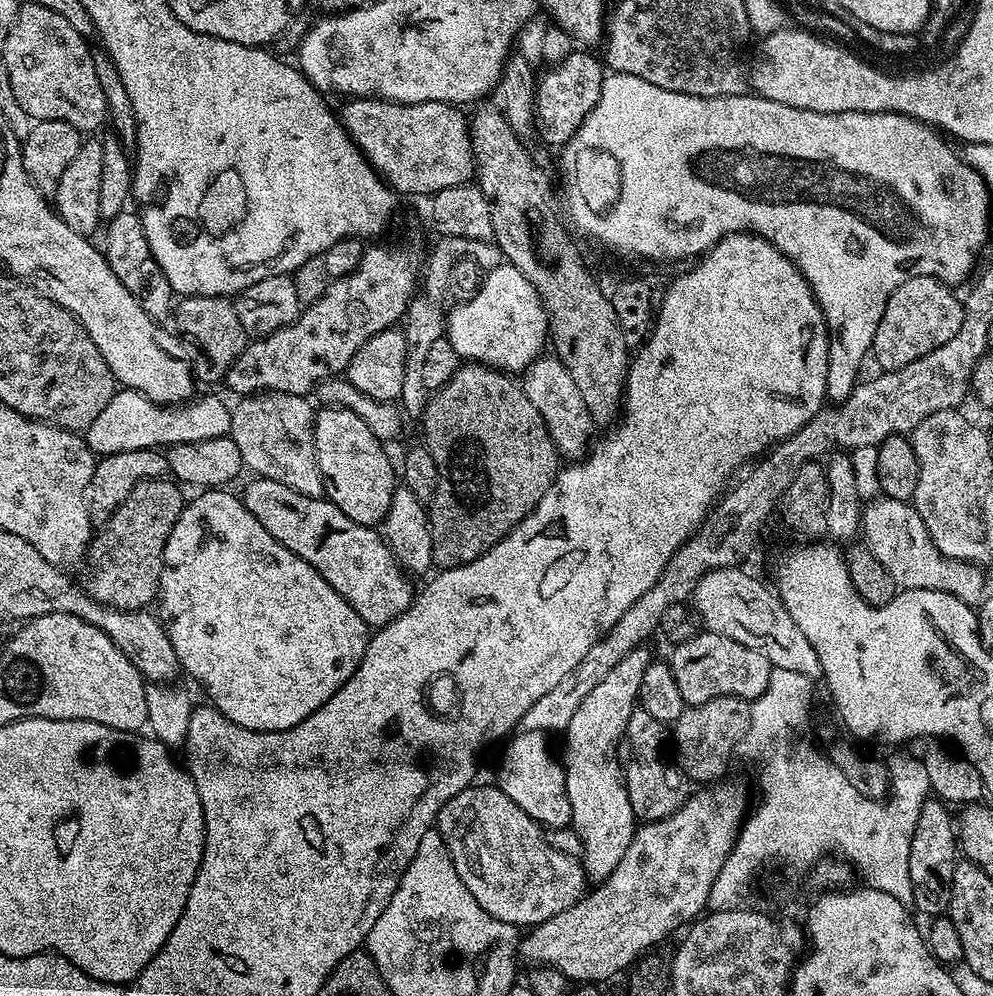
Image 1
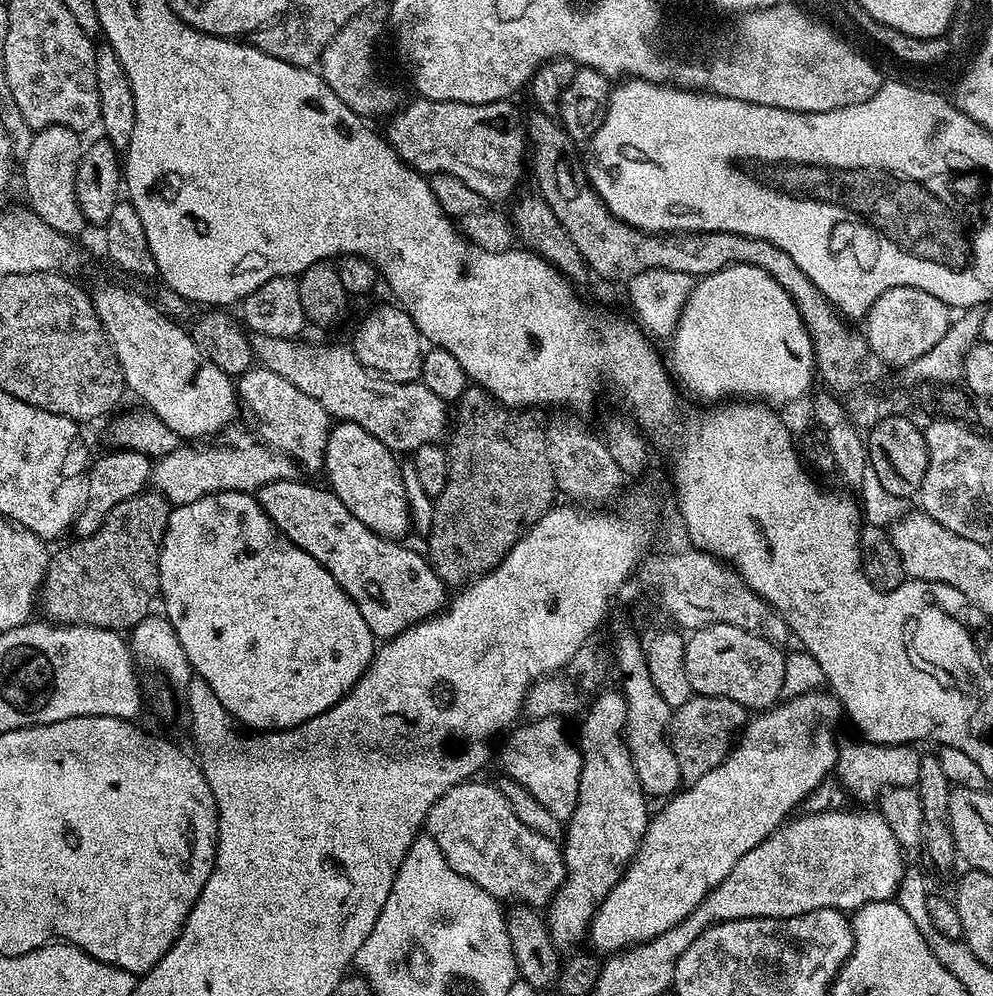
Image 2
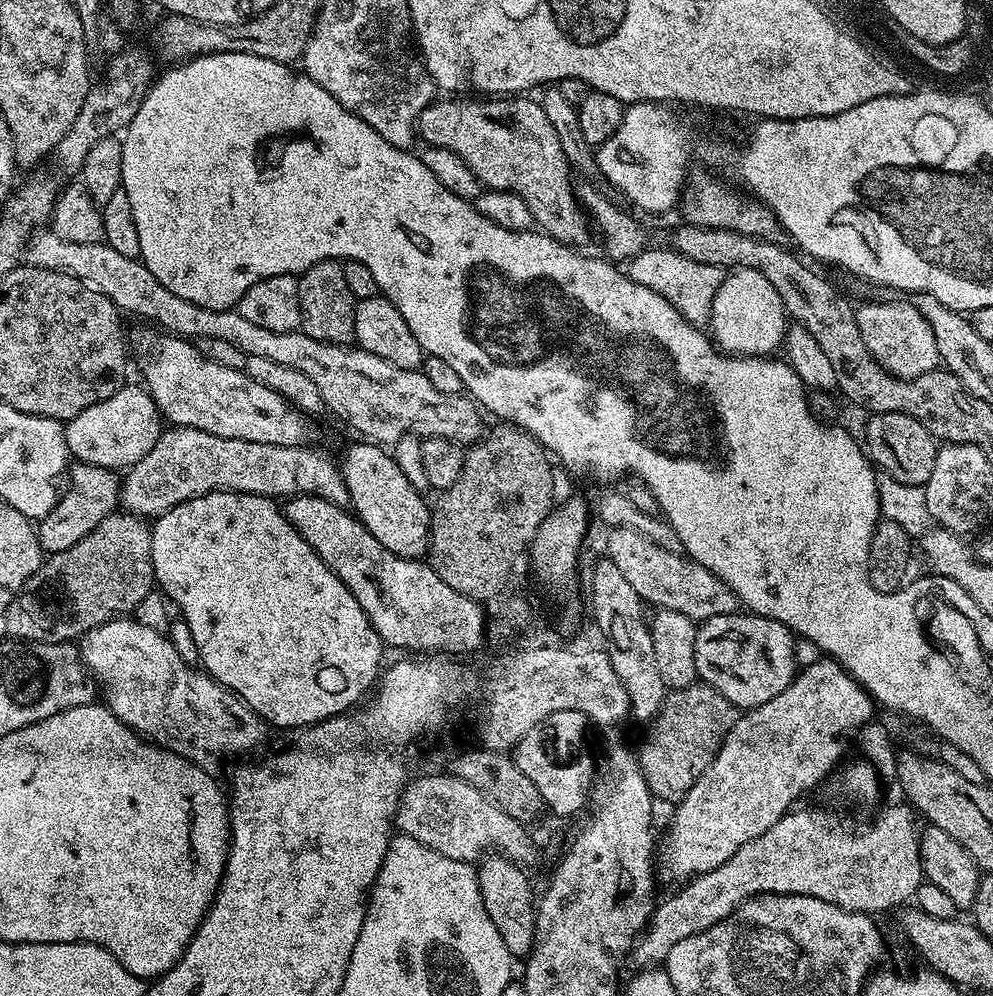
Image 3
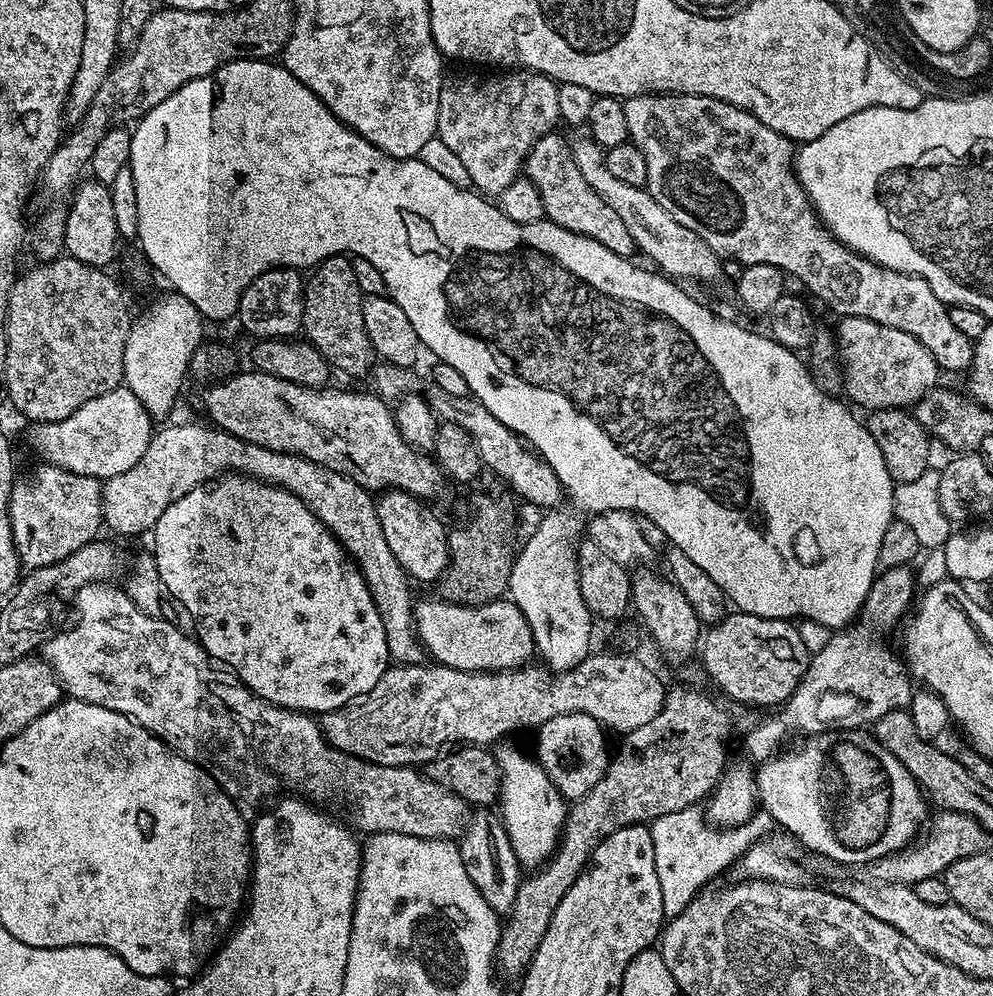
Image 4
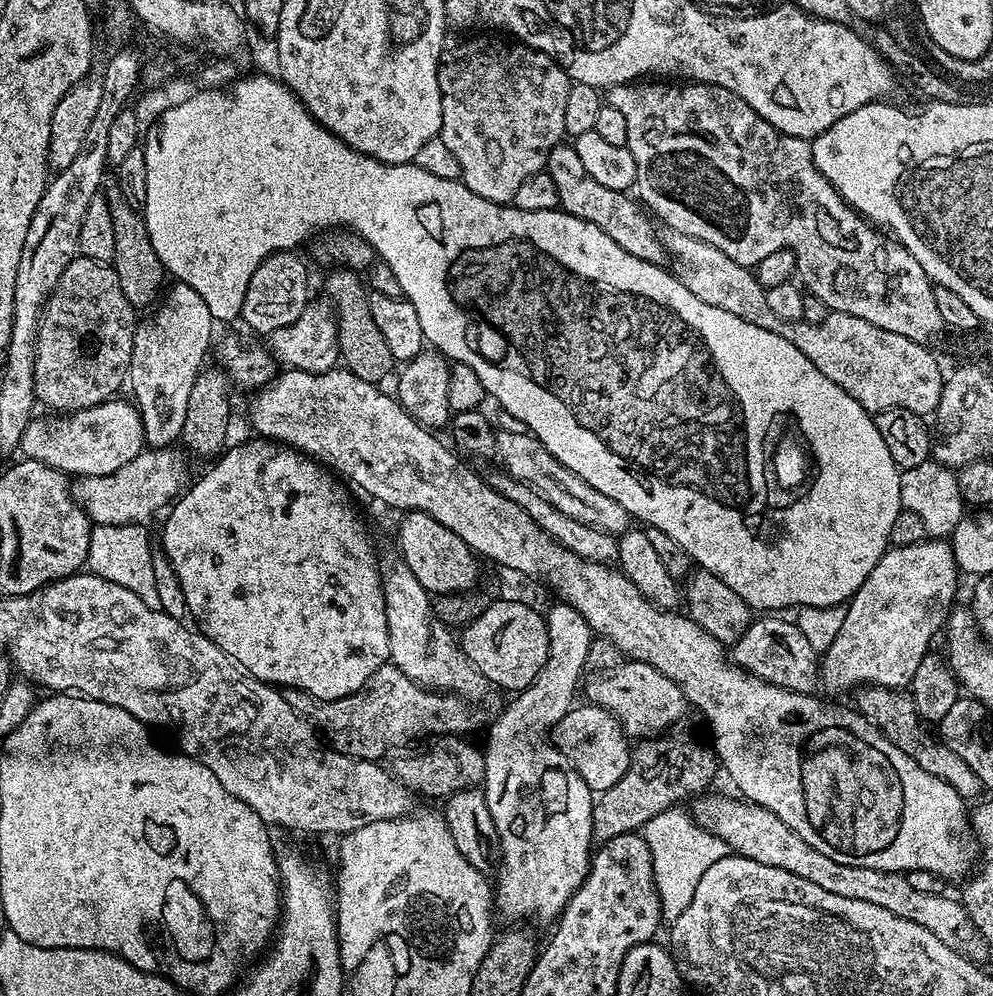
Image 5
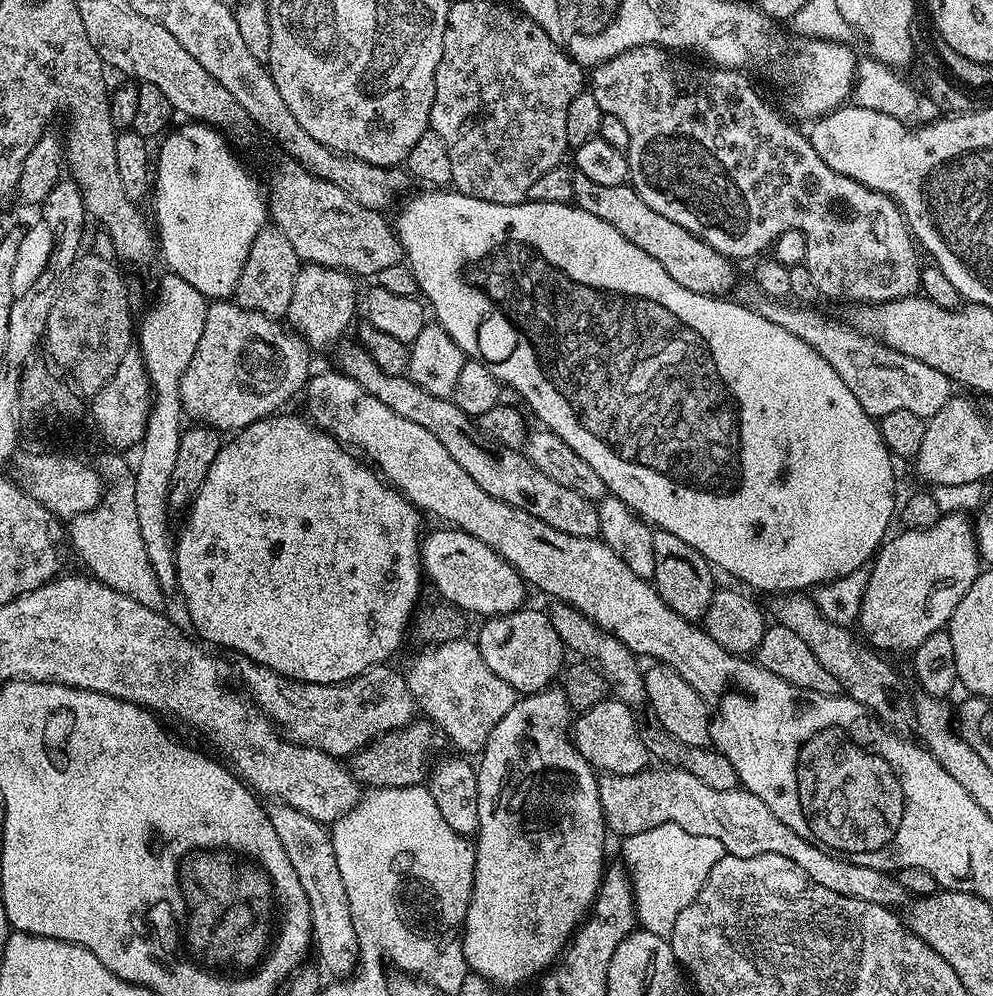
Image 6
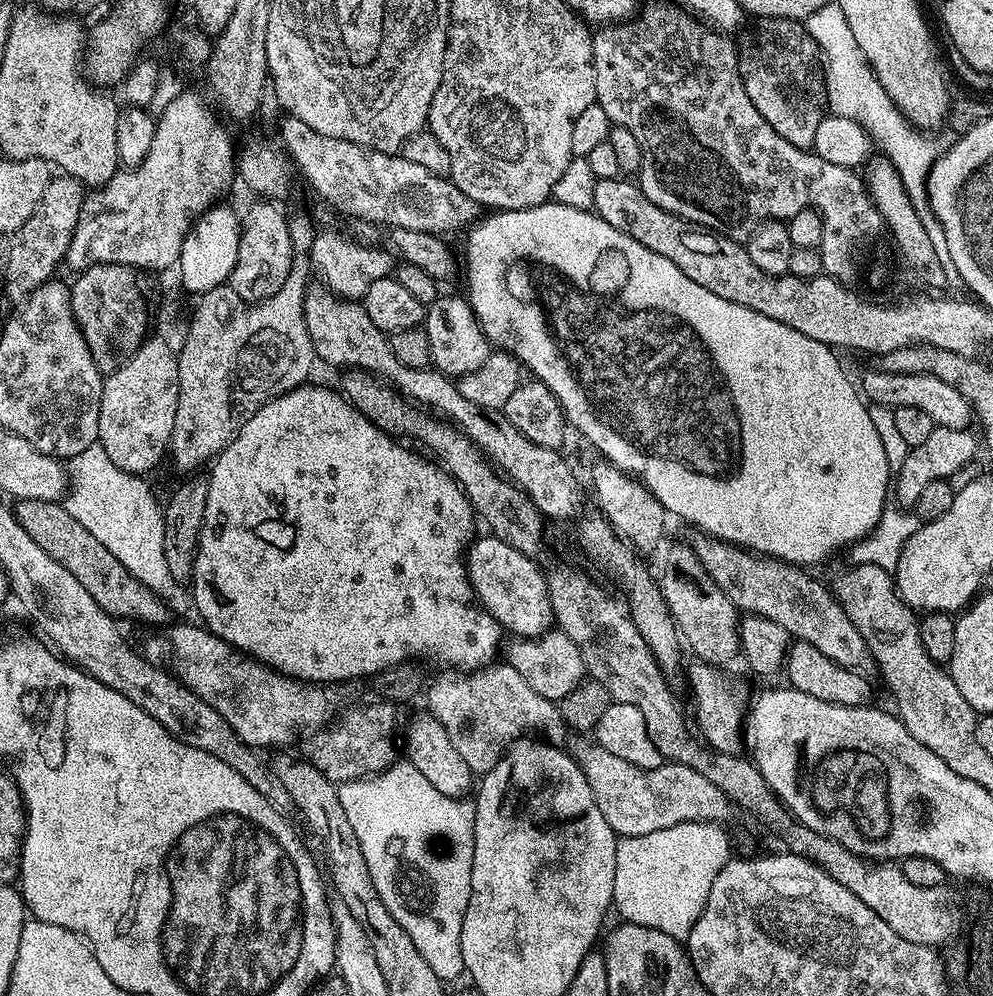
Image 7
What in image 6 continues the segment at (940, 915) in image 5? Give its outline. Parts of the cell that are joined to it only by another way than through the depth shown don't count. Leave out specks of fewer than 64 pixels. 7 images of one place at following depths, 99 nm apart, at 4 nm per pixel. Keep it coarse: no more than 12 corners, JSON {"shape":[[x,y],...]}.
{"shape":[[681,768],[599,777],[609,833],[677,824],[738,858],[782,854],[818,886],[892,908],[891,872],[806,842],[743,787]]}

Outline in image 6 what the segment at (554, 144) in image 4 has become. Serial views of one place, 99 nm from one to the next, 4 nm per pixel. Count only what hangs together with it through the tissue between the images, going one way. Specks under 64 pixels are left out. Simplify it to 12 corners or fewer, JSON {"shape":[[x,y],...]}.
{"shape":[[573,175],[575,207],[610,222],[678,286],[717,298],[733,261],[627,183]]}

